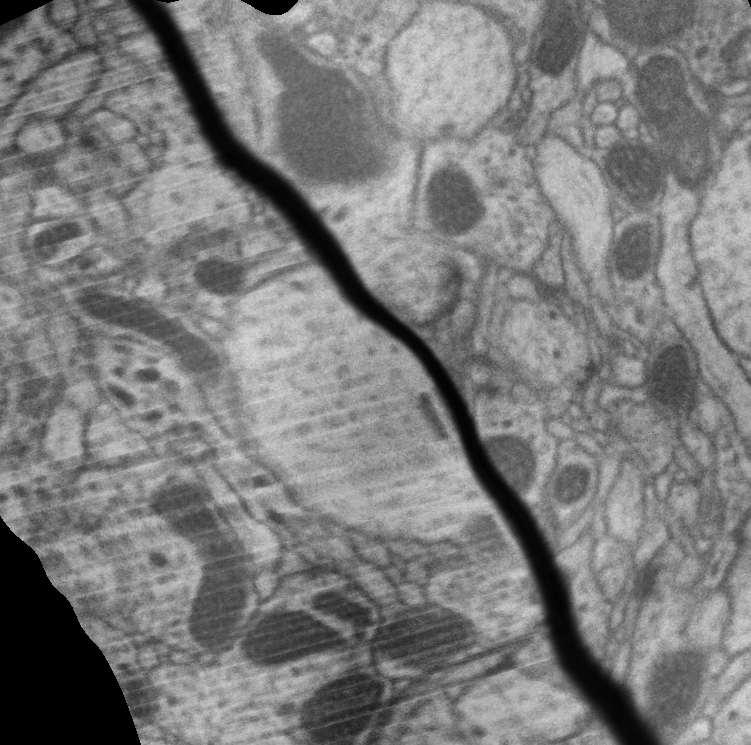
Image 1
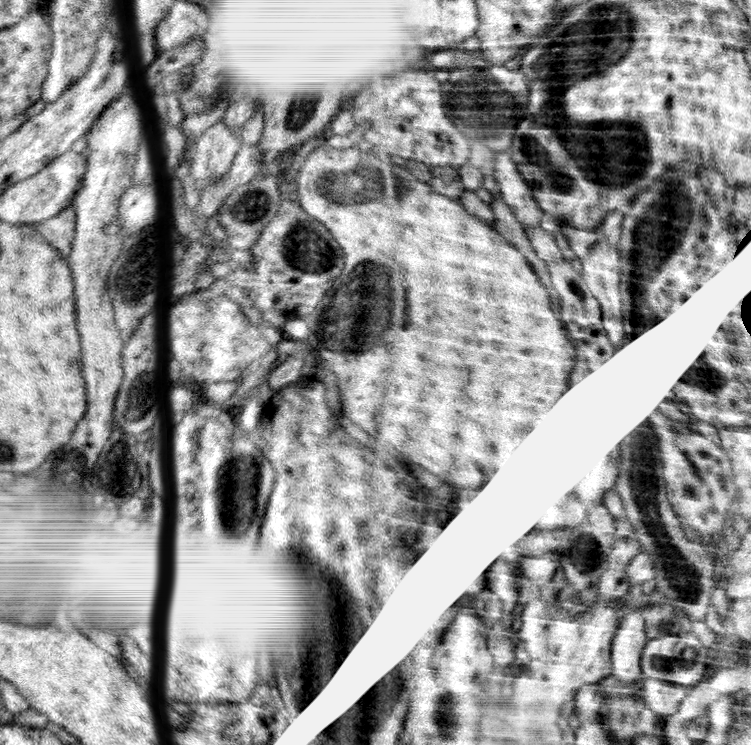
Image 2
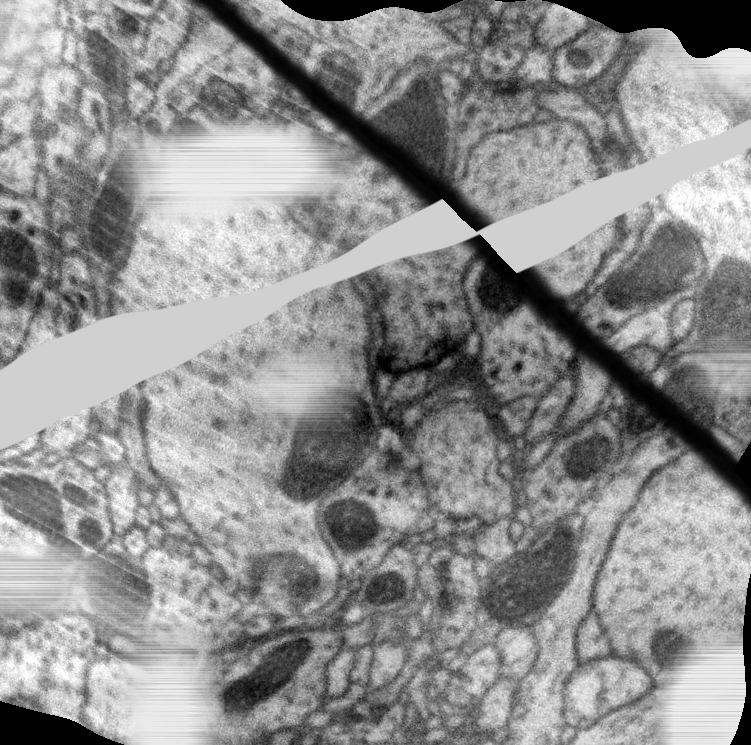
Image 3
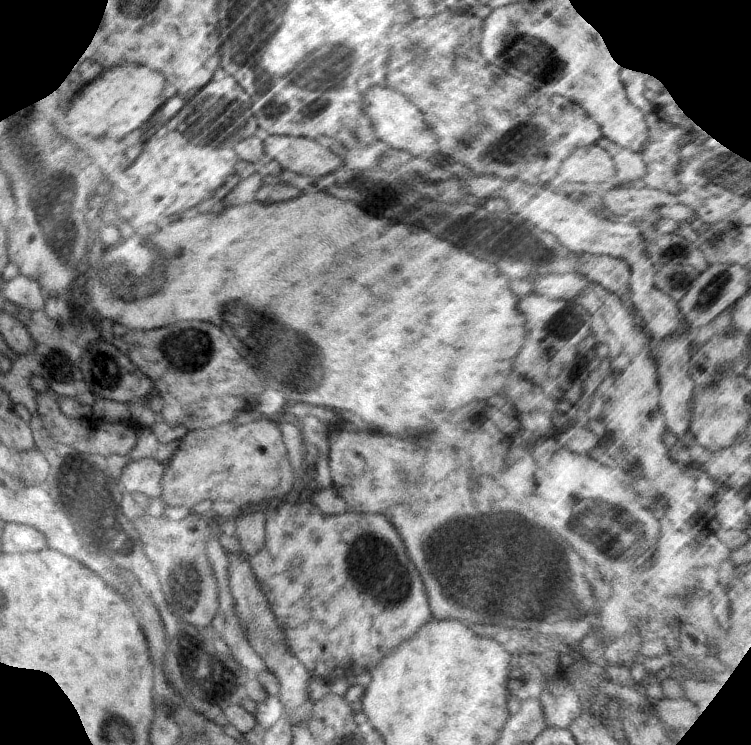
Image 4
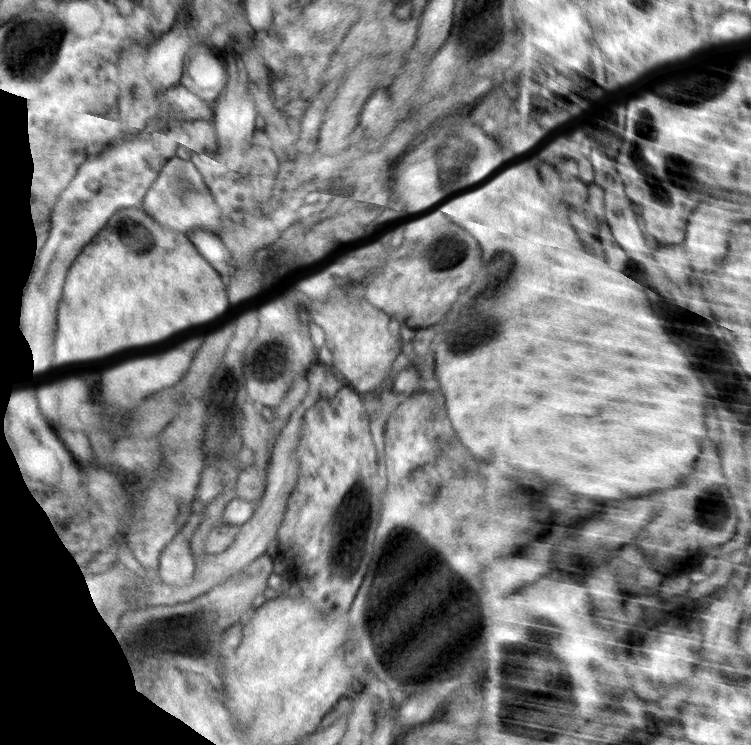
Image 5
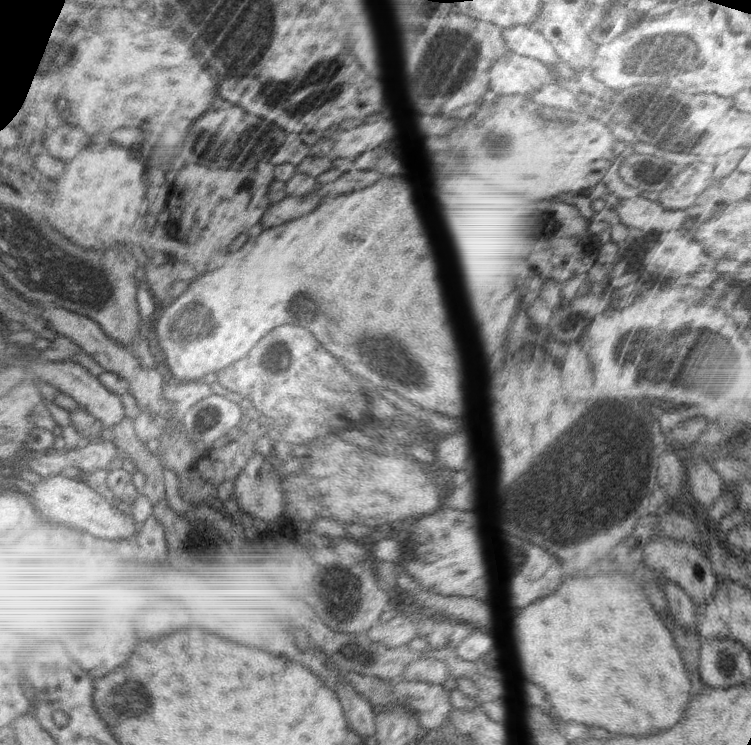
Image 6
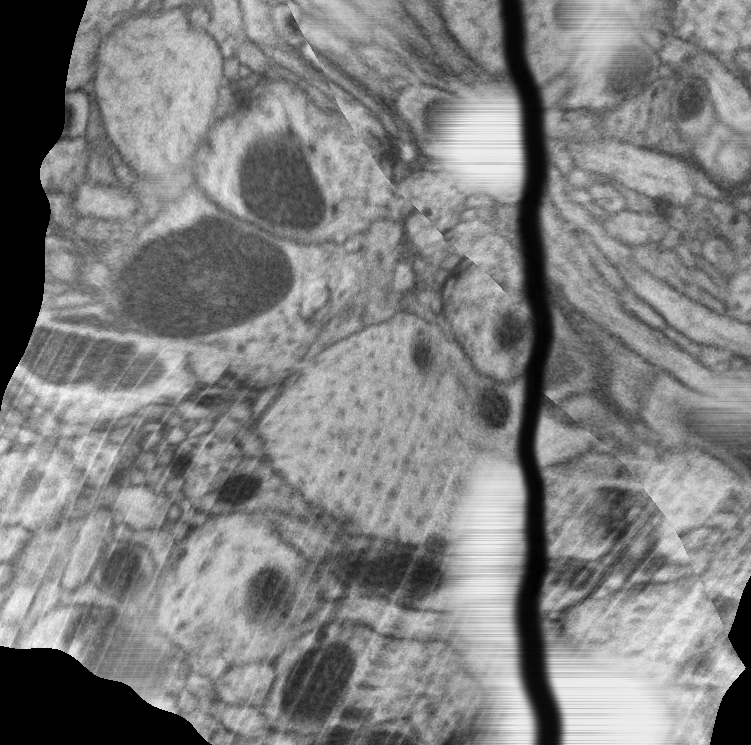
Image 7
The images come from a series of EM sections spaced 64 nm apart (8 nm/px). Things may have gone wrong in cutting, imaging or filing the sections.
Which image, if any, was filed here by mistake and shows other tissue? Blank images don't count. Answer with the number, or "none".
none

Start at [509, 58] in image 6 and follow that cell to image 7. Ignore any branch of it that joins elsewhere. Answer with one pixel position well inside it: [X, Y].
[235, 690]

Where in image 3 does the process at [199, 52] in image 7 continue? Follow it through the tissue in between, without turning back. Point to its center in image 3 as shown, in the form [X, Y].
[525, 188]

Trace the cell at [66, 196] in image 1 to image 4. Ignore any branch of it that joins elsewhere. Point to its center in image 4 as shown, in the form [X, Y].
[749, 310]

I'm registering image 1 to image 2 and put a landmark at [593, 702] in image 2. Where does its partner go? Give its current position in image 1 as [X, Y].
[128, 166]

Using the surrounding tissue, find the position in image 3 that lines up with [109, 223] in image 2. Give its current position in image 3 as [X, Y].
[549, 638]

